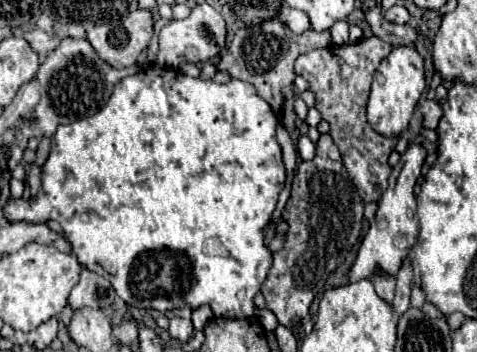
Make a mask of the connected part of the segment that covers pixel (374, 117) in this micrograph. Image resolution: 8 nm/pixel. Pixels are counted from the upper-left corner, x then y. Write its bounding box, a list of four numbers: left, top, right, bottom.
[367,47,425,137]

